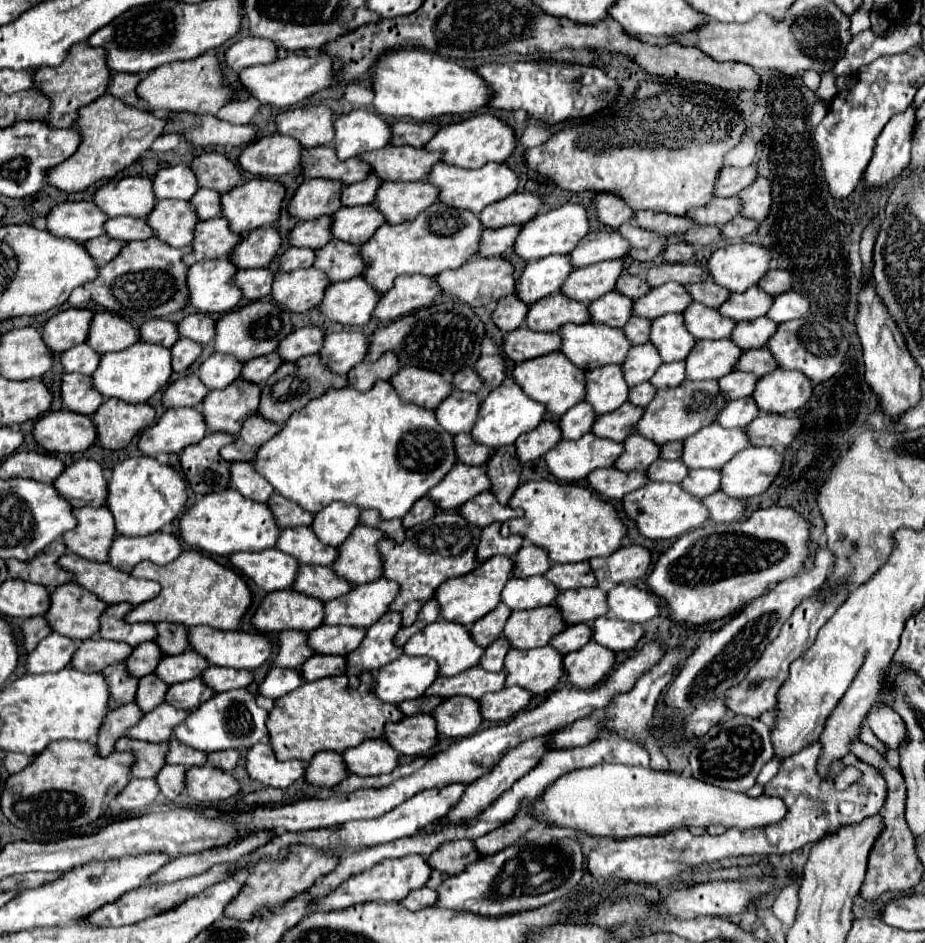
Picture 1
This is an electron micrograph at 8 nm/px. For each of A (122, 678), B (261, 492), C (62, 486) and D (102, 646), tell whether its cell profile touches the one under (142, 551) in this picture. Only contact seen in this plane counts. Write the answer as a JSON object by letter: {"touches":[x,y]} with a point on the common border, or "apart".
{"A":"apart","B":"apart","C":"apart","D":"apart"}

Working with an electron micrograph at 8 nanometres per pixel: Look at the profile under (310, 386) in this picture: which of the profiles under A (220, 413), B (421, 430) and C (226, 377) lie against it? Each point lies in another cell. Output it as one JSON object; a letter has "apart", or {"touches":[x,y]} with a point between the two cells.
{"A":{"touches":[258,399]},"B":{"touches":[310,400]},"C":"apart"}

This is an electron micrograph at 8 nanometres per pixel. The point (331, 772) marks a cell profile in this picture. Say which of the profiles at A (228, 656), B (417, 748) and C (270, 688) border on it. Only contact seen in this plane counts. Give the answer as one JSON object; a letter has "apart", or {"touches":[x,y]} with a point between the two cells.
{"A":"apart","B":"apart","C":"apart"}

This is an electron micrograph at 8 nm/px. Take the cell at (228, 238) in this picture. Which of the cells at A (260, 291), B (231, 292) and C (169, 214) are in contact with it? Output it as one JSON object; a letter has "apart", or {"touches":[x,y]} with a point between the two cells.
{"A":"apart","B":{"touches":[207,259]},"C":{"touches":[192,233]}}

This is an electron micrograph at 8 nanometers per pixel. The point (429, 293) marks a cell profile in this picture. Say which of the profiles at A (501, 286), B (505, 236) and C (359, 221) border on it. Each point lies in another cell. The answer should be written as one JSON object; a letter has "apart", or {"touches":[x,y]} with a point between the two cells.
{"A":{"touches":[437,285]},"B":"apart","C":"apart"}

